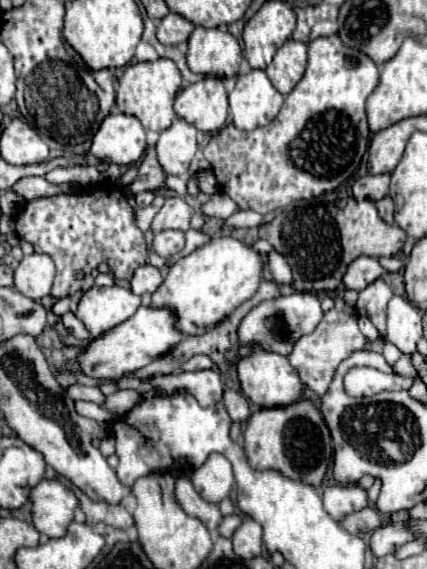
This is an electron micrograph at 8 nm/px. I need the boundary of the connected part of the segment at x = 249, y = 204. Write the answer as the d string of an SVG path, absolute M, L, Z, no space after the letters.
M337 35L313 39L307 47L307 71L295 85L295 89L285 97L283 109L279 111L275 121L253 131L239 131L235 129L235 125L227 125L203 149L203 157L211 161L221 191L227 193L239 205L239 209L269 213L293 201L313 199L323 195L325 191L333 191L357 171L369 147L371 133L367 125L365 103L379 83L377 63L369 55L347 47Z

